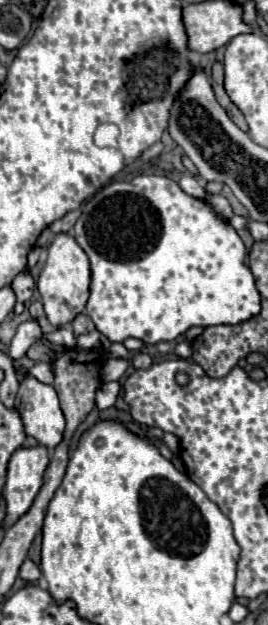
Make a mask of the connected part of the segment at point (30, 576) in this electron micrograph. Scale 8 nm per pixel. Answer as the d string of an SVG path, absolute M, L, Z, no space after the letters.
M27 558L27 560L21 564L19 578L23 578L25 582L37 582L37 580L39 580L39 576L41 576L39 566L37 566L37 564L35 564L31 558Z

